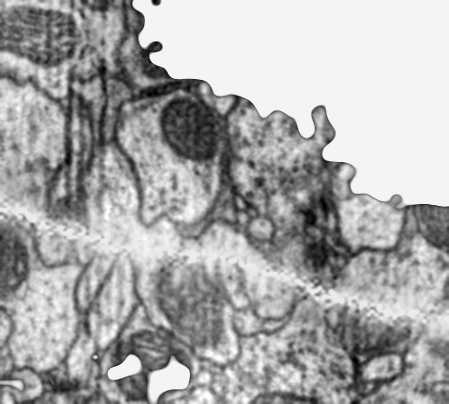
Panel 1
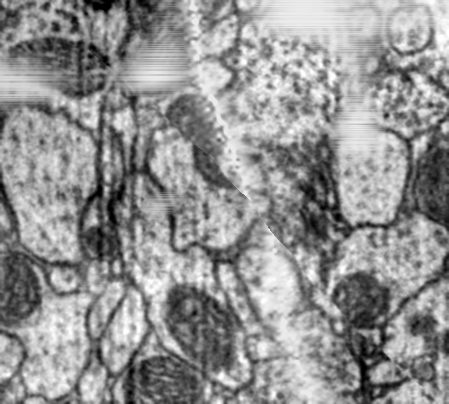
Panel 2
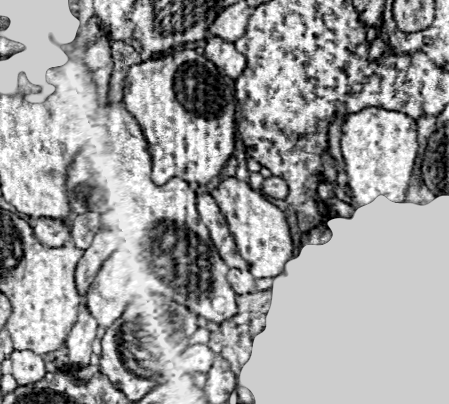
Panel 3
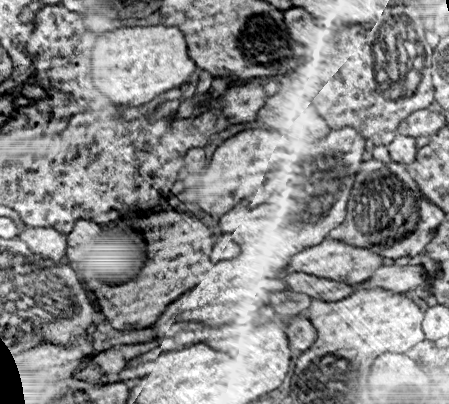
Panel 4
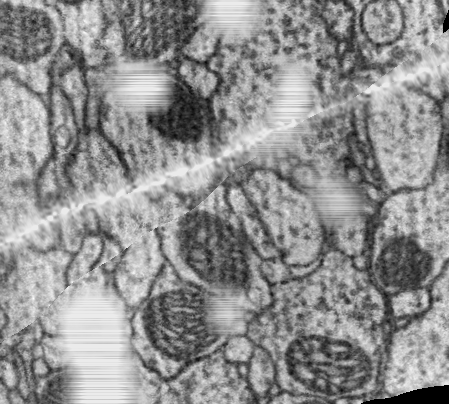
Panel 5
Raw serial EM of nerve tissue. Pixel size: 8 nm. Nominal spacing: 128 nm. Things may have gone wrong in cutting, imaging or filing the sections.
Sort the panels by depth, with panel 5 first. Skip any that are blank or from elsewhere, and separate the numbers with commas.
5, 3, 4, 2, 1

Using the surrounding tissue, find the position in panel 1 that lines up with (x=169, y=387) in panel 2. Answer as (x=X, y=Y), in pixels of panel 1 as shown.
(x=155, y=361)

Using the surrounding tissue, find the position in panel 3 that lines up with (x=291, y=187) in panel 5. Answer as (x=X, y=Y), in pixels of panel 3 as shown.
(x=259, y=198)

